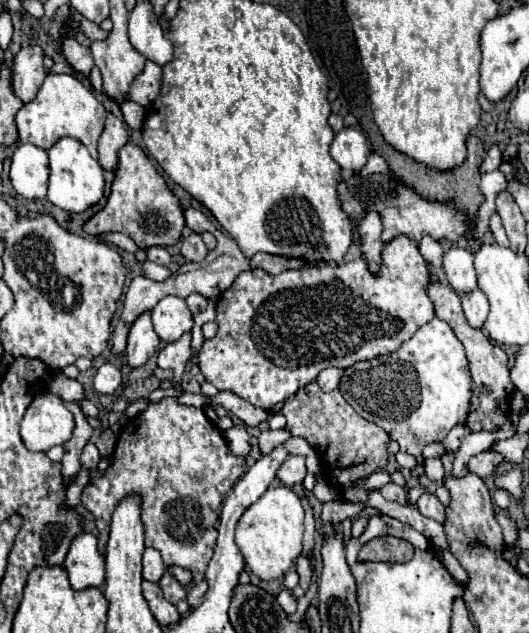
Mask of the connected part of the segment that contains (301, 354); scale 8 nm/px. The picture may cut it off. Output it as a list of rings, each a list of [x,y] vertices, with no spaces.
[[[397,236],[385,244],[381,258],[379,274],[373,276],[365,256],[357,256],[339,266],[321,264],[303,270],[283,270],[277,276],[261,268],[241,272],[233,286],[217,300],[215,322],[219,330],[211,340],[203,342],[199,352],[199,366],[207,382],[217,390],[235,392],[257,408],[275,410],[279,402],[313,382],[323,368],[349,368],[357,360],[371,360],[395,352],[421,324],[427,324],[435,312],[425,292],[425,284],[429,284],[427,262],[419,254],[417,244],[407,236]]]

